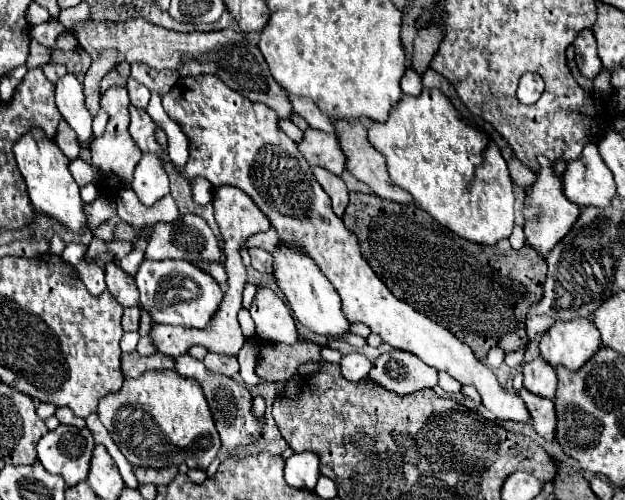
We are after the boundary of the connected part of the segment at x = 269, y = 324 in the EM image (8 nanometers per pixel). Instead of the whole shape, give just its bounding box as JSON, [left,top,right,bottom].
[249,287,297,345]

